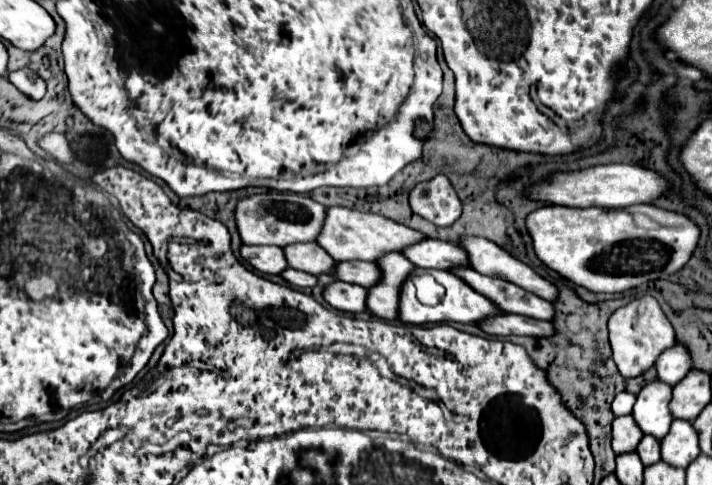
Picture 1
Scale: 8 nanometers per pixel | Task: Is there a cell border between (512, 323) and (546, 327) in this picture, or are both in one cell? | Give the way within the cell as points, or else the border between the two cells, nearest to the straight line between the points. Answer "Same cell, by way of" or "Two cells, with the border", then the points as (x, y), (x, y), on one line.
Same cell, by way of (529, 327)

